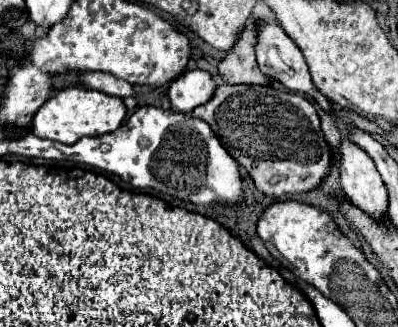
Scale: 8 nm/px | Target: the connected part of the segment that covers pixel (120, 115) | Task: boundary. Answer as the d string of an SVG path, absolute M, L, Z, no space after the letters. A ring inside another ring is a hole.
M67 87L67 89L61 89L57 95L49 97L41 105L41 109L33 117L31 131L41 139L73 145L81 137L113 133L123 123L125 115L127 115L127 109L121 97L111 97L107 93L85 89L85 87Z

